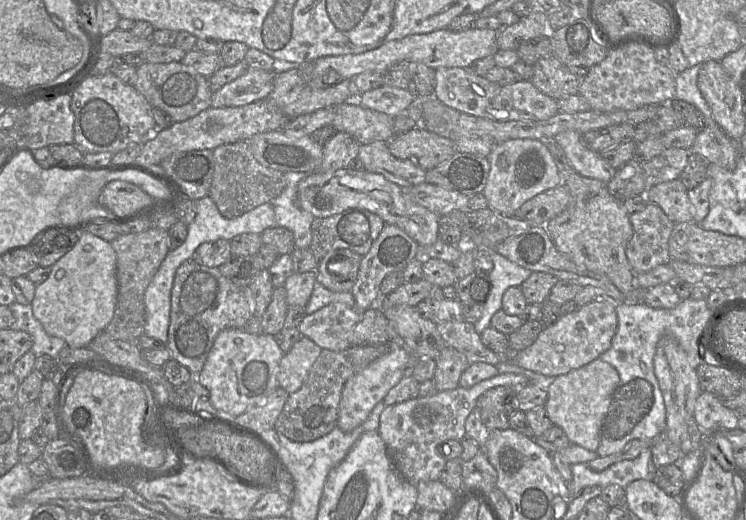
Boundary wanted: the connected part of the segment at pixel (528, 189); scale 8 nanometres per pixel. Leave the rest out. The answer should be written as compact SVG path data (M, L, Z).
M512 139L494 146L486 157L490 171L483 190L488 208L506 217L536 195L561 184L561 176L546 142L539 139Z

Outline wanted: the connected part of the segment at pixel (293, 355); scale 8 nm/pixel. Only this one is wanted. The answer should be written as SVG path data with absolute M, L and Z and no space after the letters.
M302 336L281 358L278 386L289 394L299 390L321 351L322 348L312 340Z

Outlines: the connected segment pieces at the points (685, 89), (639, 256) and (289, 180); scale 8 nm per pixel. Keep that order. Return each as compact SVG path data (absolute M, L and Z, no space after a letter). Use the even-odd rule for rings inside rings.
M697 64L680 73L676 73L675 98L684 100L698 108L704 117L706 127L719 127L713 119L711 109L697 85L700 67L701 64Z
M648 203L642 211L629 215L629 219L633 234L626 247L626 256L633 273L646 273L659 265L668 264L668 240L675 224L659 206L652 203Z
M286 172L284 191L269 203L275 213L276 226L290 230L294 235L295 248L309 248L311 244L311 224L314 216L297 206L298 184L308 174Z

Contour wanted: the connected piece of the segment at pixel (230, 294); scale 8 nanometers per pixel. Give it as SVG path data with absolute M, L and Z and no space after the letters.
M193 258L184 261L175 273L171 290L170 324L166 343L171 359L188 368L194 376L197 375L202 370L217 335L224 329L242 329L252 315L253 299L249 287L235 285L221 274L218 267L200 265Z

